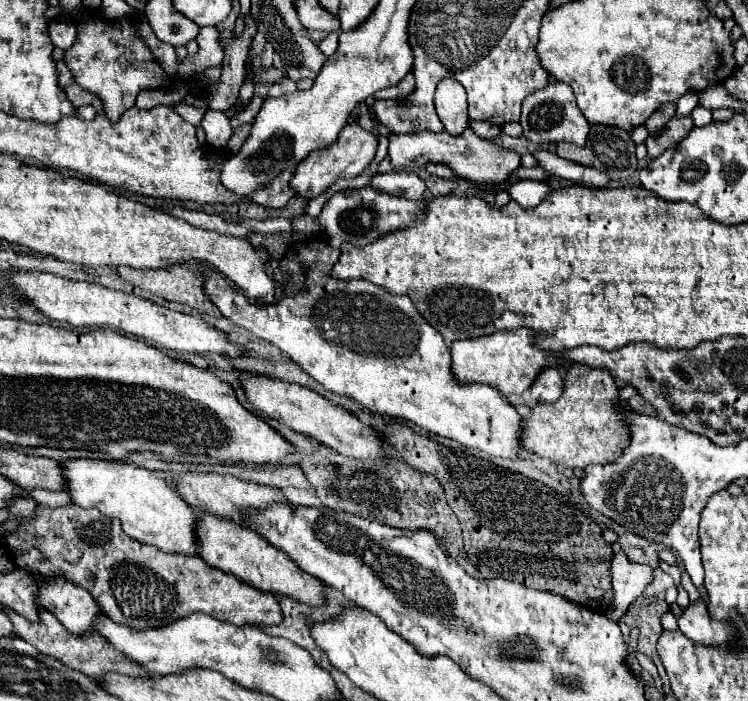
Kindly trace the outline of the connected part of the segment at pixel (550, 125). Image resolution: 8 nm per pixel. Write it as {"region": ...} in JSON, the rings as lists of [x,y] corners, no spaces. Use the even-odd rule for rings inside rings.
{"region":[[[556,81],[548,83],[544,89],[528,95],[528,99],[522,105],[520,125],[524,127],[524,137],[530,139],[532,143],[568,141],[568,143],[582,147],[586,143],[586,137],[590,131],[590,123],[580,113],[572,89],[568,89],[568,85],[560,85]]]}

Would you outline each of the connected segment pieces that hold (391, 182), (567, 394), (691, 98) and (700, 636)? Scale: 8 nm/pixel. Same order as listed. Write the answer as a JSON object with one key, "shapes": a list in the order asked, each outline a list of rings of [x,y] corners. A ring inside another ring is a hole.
{"shapes":[[[[392,171],[384,175],[376,173],[368,185],[380,193],[388,193],[404,199],[422,199],[426,191],[424,181],[416,173],[408,173],[408,171]]],[[[584,365],[568,367],[562,397],[556,403],[536,403],[536,407],[522,417],[520,447],[530,455],[546,457],[570,469],[614,461],[628,443],[628,431],[624,431],[624,421],[614,407],[616,401],[618,389],[608,371],[588,369]]],[[[688,91],[684,97],[680,97],[678,99],[678,103],[676,103],[676,113],[678,115],[690,115],[690,111],[698,105],[698,95],[700,93],[696,93],[696,91]]],[[[702,599],[690,603],[682,611],[678,617],[678,629],[700,645],[726,645],[732,639],[732,629],[720,625],[720,621],[712,621]]]]}

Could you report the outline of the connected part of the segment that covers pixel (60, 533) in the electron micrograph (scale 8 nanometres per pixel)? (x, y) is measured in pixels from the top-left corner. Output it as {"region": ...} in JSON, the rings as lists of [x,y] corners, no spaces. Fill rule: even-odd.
{"region":[[[76,505],[66,507],[36,507],[36,515],[32,519],[22,519],[16,531],[4,533],[4,543],[8,553],[12,555],[14,563],[28,571],[38,575],[54,575],[62,573],[68,581],[74,585],[86,589],[104,615],[108,615],[116,623],[132,625],[134,629],[146,629],[146,627],[160,627],[168,625],[180,617],[186,617],[192,611],[202,611],[218,621],[226,621],[232,625],[276,625],[282,621],[282,613],[278,607],[278,601],[272,593],[258,591],[256,587],[244,583],[242,579],[222,573],[214,567],[208,567],[198,555],[184,555],[184,553],[164,553],[152,545],[140,543],[130,539],[122,527],[120,521],[114,521],[106,515],[102,515],[98,509],[80,509]]]}

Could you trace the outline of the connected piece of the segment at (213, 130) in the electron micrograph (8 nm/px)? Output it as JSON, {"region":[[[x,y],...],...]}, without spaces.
{"region":[[[210,111],[210,115],[202,117],[200,127],[206,133],[206,143],[210,147],[216,147],[216,149],[224,149],[228,139],[230,139],[230,135],[232,135],[230,119],[220,111]]]}

